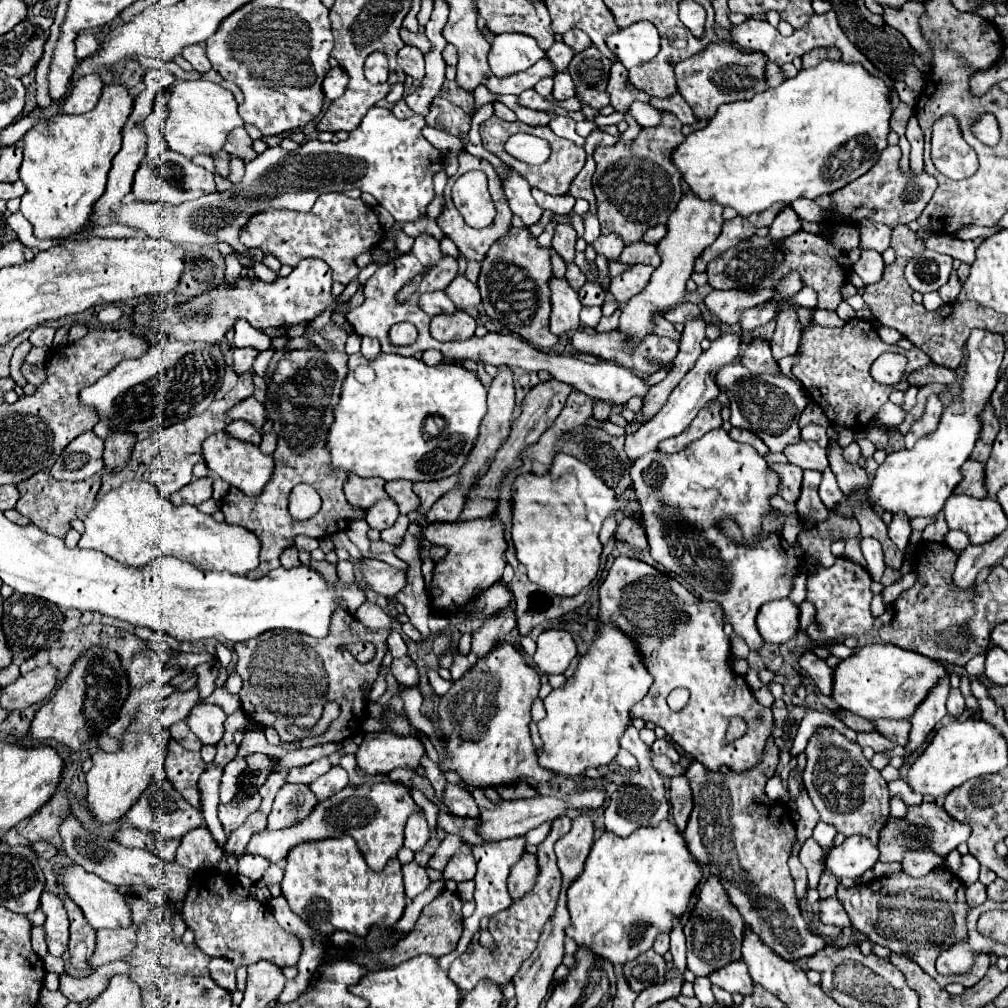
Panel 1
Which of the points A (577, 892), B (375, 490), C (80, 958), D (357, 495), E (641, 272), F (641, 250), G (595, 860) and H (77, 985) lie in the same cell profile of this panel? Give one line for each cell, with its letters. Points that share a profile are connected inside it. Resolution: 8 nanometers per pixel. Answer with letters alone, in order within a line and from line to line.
A G
B D
C
E
F
H

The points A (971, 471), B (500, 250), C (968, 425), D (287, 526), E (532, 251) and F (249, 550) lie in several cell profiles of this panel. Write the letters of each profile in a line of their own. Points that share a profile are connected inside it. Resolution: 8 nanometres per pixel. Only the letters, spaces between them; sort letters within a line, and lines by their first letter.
A
B E
C
D
F

